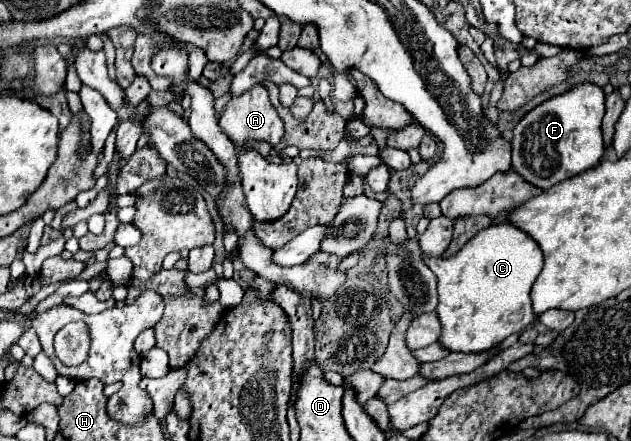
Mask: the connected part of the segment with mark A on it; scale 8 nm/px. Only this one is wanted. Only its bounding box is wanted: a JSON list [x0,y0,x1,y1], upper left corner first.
[218,85,284,151]

